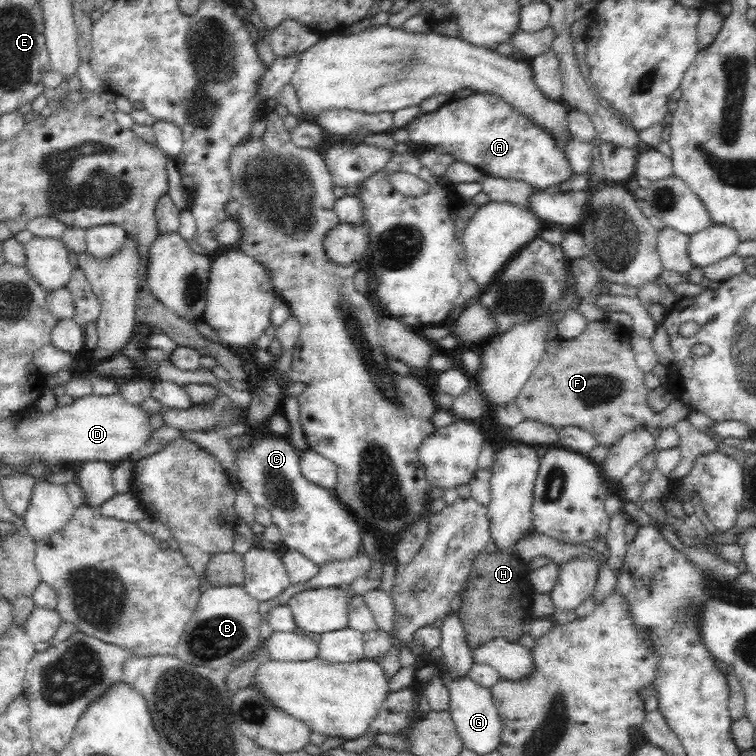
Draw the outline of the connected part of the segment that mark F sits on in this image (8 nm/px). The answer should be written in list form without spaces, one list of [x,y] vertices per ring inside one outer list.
[[[607,319],[588,321],[584,332],[576,338],[564,340],[553,334],[546,342],[545,353],[538,366],[530,374],[526,384],[520,388],[515,406],[527,420],[534,420],[557,429],[578,426],[588,430],[594,434],[598,445],[604,446],[614,445],[624,434],[640,425],[646,425],[650,430],[660,426],[663,430],[667,426],[680,423],[680,420],[685,420],[690,409],[679,399],[674,400],[661,414],[652,413],[652,409],[648,409],[648,389],[644,385],[645,373],[638,367],[630,346],[631,331],[632,329]]]

